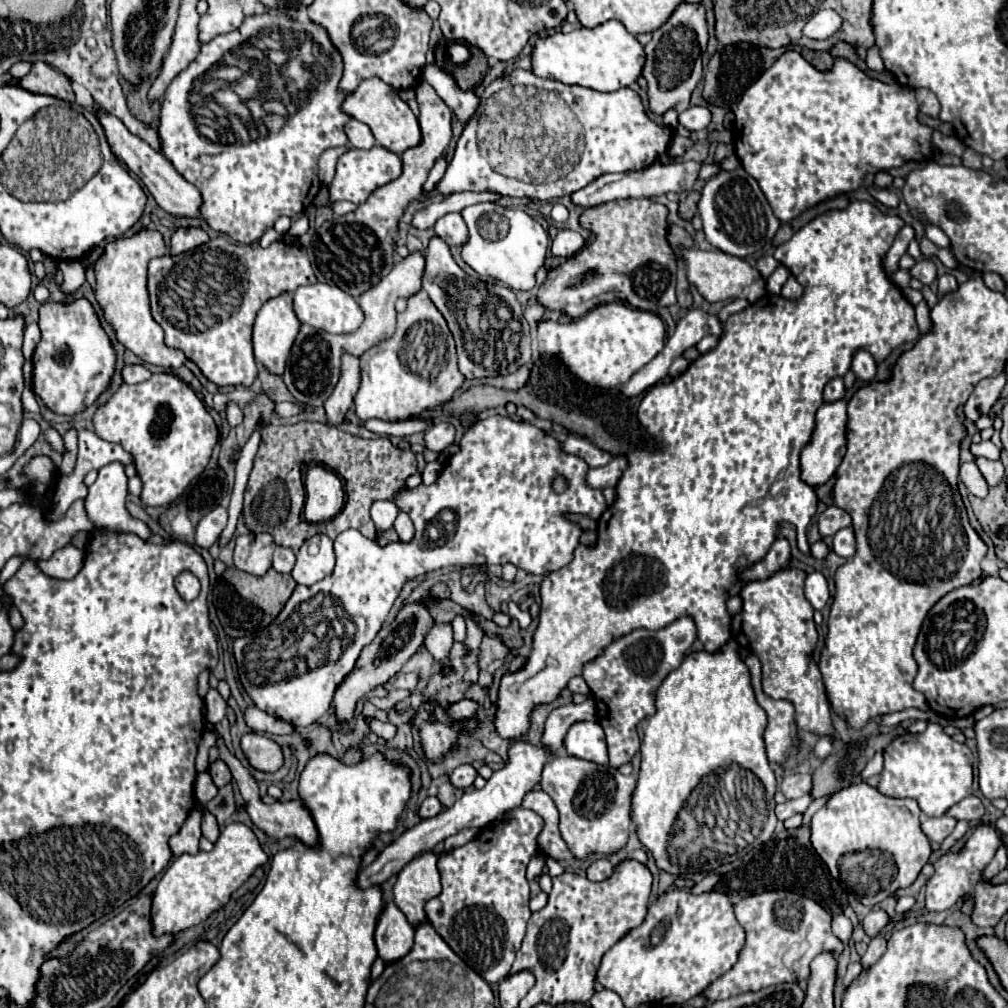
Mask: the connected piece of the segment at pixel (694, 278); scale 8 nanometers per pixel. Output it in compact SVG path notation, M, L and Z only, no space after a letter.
M679 248L679 250L675 250L675 254L683 256L687 260L689 282L695 284L699 288L699 292L709 302L719 302L719 300L727 300L727 298L745 298L745 300L749 300L753 304L761 296L765 296L765 292L767 292L767 284L765 284L767 278L755 266L745 262L743 258L729 256L729 254L721 252L721 250L703 252L703 250Z

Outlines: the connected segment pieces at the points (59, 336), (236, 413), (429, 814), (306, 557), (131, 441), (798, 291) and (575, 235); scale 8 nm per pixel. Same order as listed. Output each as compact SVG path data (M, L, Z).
M87 298L73 302L45 302L39 308L41 342L33 352L33 392L55 414L75 416L87 410L109 388L117 354Z
M227 402L227 422L231 426L237 426L237 424L241 424L241 420L243 420L241 408L235 402Z
M427 796L427 798L423 800L421 808L419 808L419 816L421 816L421 818L433 818L433 816L437 816L439 812L441 812L441 802L439 802L439 798L435 798L435 796Z
M317 534L307 538L299 548L297 564L291 576L295 578L297 584L311 586L323 580L327 574L331 574L333 566L335 566L333 540L327 538L327 534Z
M153 374L147 382L129 386L123 384L105 406L99 406L93 418L95 434L107 442L121 444L127 452L133 454L137 474L143 480L143 494L141 500L147 506L167 506L177 496L183 494L183 490L189 486L193 478L197 478L209 464L213 448L219 440L219 430L207 412L205 404L195 396L195 392L181 382L173 374Z
M791 275L788 278L783 286L781 296L787 300L799 300L803 296L803 286L796 280L795 276Z
M559 230L553 244L551 244L551 252L553 256L563 256L563 258L571 258L573 254L577 254L581 248L585 246L585 240L579 232L573 230Z

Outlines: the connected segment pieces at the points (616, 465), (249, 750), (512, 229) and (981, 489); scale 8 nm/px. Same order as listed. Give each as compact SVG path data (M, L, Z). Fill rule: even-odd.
M615 456L607 466L603 466L603 468L591 468L587 472L587 484L591 488L615 486L619 482L625 466L627 466L627 458L625 456Z
M245 734L241 738L241 748L249 760L249 765L258 771L275 772L283 766L283 750L281 746L261 734Z
M493 202L467 206L461 210L461 216L465 218L465 224L469 228L469 238L461 248L463 262L469 264L479 276L495 278L495 280L503 282L505 286L509 286L511 290L533 290L535 288L535 274L545 262L547 242L549 242L549 236L543 230L543 226L535 218L531 218L529 214L527 214L527 222L523 222L521 210L509 210L509 208L503 208L503 206L493 204ZM487 212L499 212L509 220L509 232L505 238L491 242L479 234L477 220L479 220L479 216L483 216Z
M975 460L961 464L959 480L967 486L967 490L969 490L971 494L975 494L975 496L979 496L979 498L987 496L987 492L989 492L989 486L987 486L983 474L979 472L979 468L975 466Z

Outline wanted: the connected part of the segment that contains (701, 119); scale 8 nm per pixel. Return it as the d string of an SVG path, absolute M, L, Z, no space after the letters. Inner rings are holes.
M691 106L679 114L679 124L689 128L691 132L707 128L709 122L711 122L711 112L709 108L703 108L703 106Z

